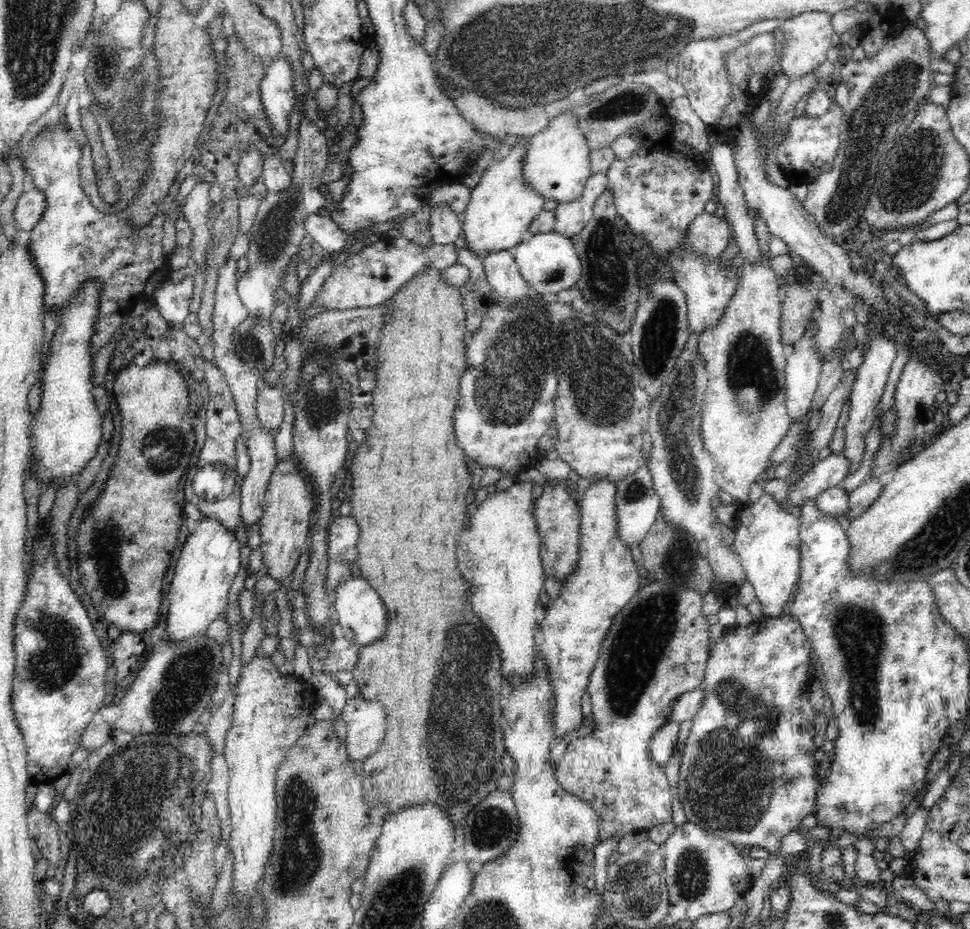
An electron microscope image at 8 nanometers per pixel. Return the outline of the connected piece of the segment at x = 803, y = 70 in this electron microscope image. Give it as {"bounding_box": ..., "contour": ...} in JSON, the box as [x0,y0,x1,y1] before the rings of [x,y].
{"bounding_box":[779,12,836,80],"contour":[[[802,12],[798,16],[780,21],[779,27],[784,32],[785,38],[782,41],[781,72],[790,80],[798,79],[813,71],[820,70],[824,64],[828,63],[828,50],[836,42],[830,14],[827,12]]]}

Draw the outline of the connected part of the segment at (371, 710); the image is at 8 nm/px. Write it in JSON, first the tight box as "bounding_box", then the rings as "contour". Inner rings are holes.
{"bounding_box":[341,692,387,761],"contour":[[[358,692],[355,697],[347,699],[346,706],[344,706],[341,716],[345,720],[347,729],[346,746],[348,756],[352,760],[363,761],[382,744],[387,727],[385,708],[383,707],[383,704],[377,700],[364,699]]]}

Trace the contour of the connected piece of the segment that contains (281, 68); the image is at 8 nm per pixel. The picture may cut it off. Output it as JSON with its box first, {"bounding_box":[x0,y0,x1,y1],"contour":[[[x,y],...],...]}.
{"bounding_box":[260,54,296,137],"contour":[[[282,54],[266,66],[265,76],[260,82],[261,102],[263,103],[268,121],[270,121],[270,129],[272,129],[274,135],[280,137],[286,137],[289,134],[290,112],[292,112],[296,102],[294,84],[296,84],[296,78],[294,77],[292,66],[290,66],[290,61]]]}

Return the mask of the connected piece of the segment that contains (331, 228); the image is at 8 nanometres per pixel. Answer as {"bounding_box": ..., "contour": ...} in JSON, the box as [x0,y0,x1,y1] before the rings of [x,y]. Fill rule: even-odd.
{"bounding_box":[304,214,350,256],"contour":[[[308,214],[304,226],[309,234],[331,256],[346,250],[350,237],[327,215]]]}

